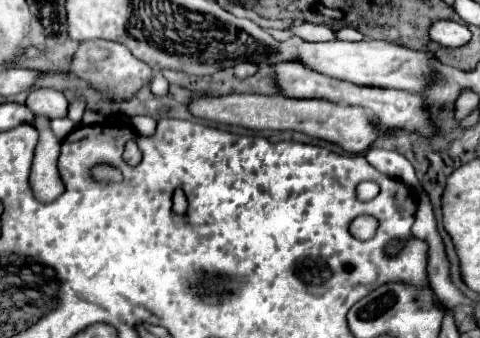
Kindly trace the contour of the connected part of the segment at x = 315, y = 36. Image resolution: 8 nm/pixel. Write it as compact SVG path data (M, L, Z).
M292 22L292 26L288 28L288 32L292 36L298 36L302 40L310 40L310 42L320 42L320 40L330 40L334 38L332 30L326 26L316 26L310 22Z

